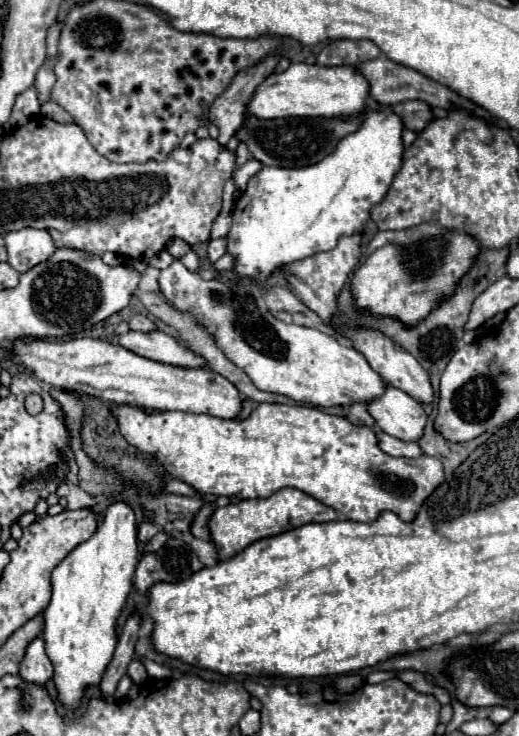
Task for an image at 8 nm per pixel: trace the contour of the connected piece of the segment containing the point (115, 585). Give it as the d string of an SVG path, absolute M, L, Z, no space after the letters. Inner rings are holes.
M113 503L107 511L103 521L99 523L95 535L77 545L55 569L53 569L53 597L49 607L45 609L45 629L43 629L43 641L47 657L53 663L55 675L53 683L57 687L57 697L65 709L79 709L81 699L85 695L85 689L91 685L97 685L105 673L105 667L109 665L109 659L113 659L113 647L117 645L117 621L123 611L123 605L129 597L129 591L133 587L133 571L137 567L137 525L135 525L135 513L125 503Z

